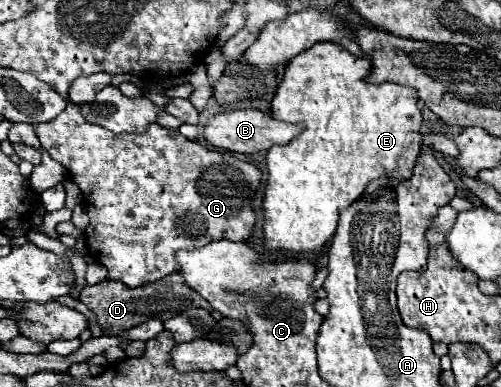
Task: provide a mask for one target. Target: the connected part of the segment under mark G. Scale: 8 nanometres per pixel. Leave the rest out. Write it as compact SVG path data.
M69 103L59 117L37 123L35 133L49 155L67 169L73 183L81 189L83 207L89 215L85 229L87 253L93 261L107 267L107 279L123 281L127 287L139 287L177 271L173 257L177 249L197 249L215 239L245 241L251 235L255 223L251 195L259 187L261 171L231 153L211 151L183 137L177 129L161 127L159 123L151 123L143 133L115 135L99 125L87 123L75 103Z

